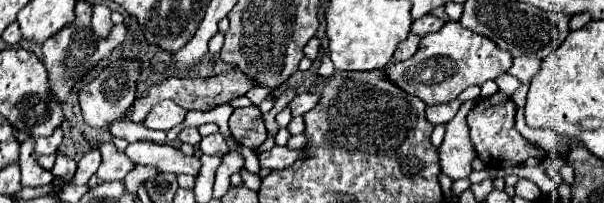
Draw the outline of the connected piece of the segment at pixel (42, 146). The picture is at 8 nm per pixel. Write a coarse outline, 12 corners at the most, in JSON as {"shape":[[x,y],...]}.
{"shape":[[62,129],[52,137],[34,143],[36,161],[42,155],[56,153],[62,143]]}

